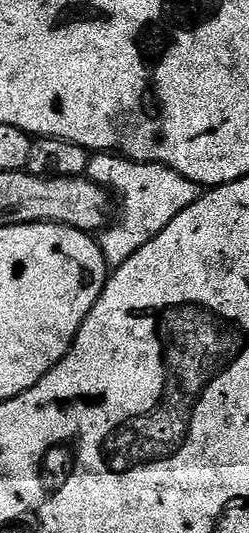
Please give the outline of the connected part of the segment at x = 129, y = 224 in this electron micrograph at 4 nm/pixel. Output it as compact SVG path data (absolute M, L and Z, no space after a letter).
M93 152L88 158L89 181L97 181L105 189L114 191L115 196L124 200L120 209L120 222L109 224L99 234L100 250L103 251L109 266L115 267L126 263L150 239L154 239L167 225L174 223L186 207L193 205L202 195L201 186L178 175L165 165L155 165L149 161L133 161L132 158L114 153Z

